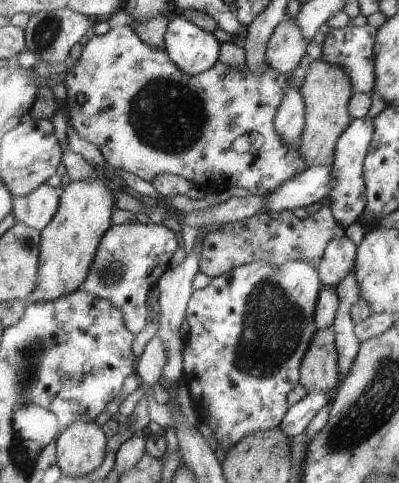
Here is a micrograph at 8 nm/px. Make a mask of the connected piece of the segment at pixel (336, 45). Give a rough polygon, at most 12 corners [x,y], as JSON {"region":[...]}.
{"region":[[366,23],[325,35],[322,57],[354,93],[376,88],[378,30]]}

